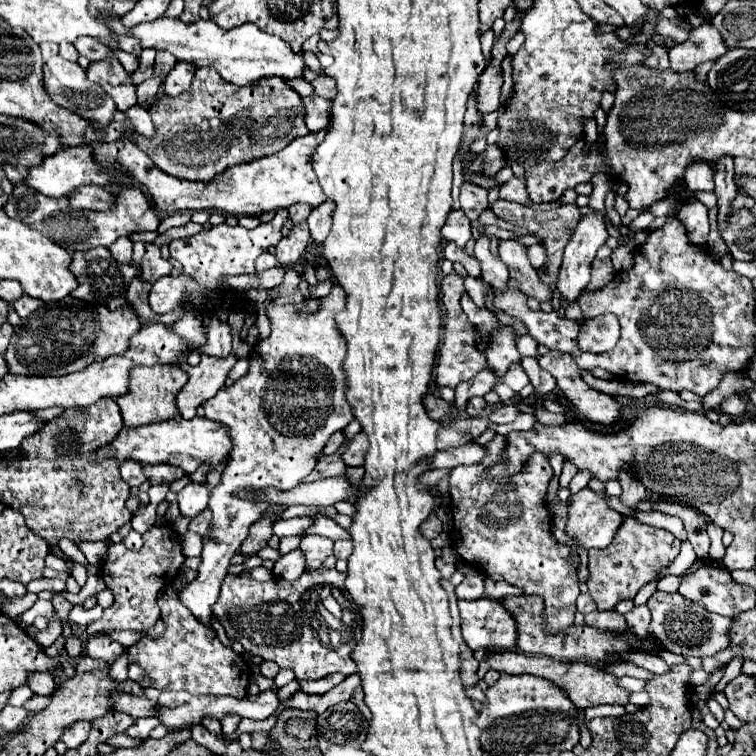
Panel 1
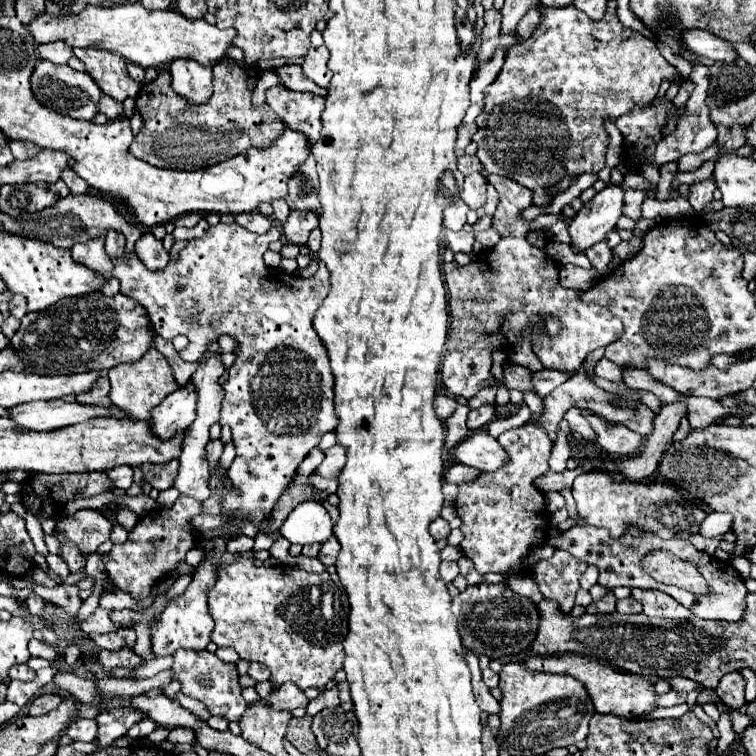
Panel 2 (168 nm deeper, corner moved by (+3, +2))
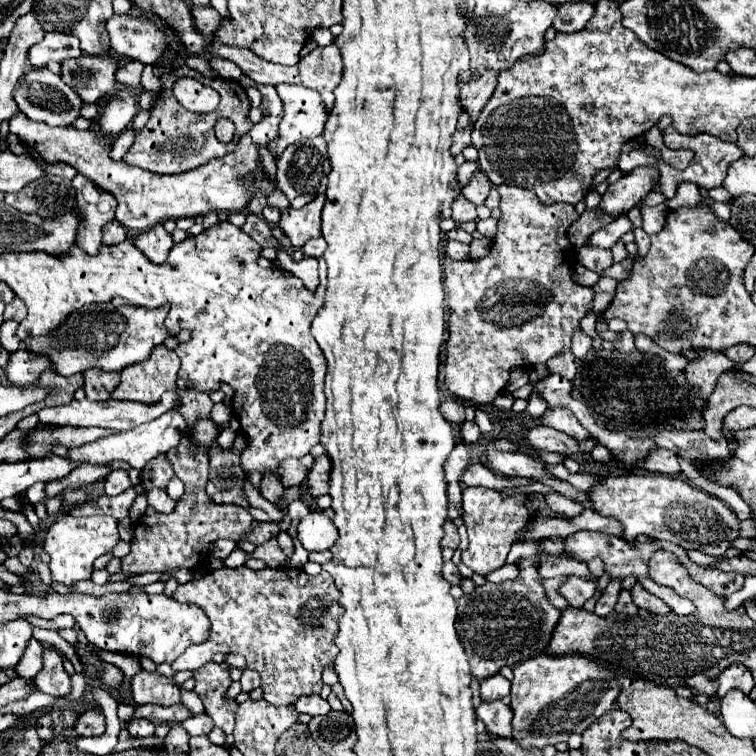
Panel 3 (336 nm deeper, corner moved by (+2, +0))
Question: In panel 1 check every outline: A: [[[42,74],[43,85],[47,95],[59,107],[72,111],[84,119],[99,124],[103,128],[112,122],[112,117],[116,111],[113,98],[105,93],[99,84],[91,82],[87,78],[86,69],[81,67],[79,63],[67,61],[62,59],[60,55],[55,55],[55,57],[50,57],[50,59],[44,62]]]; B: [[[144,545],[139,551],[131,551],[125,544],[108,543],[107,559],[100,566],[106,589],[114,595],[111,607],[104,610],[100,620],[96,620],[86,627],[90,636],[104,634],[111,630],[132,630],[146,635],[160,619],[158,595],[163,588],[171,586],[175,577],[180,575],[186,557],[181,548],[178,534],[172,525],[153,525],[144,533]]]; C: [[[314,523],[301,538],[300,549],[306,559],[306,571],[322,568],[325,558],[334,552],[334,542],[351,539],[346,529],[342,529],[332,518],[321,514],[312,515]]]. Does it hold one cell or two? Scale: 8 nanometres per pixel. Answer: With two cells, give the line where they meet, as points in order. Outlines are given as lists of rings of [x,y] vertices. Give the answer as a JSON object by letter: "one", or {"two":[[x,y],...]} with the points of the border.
{"A":"one","B":"one","C":{"two":[[306,534],[315,533],[326,536],[333,542]]}}

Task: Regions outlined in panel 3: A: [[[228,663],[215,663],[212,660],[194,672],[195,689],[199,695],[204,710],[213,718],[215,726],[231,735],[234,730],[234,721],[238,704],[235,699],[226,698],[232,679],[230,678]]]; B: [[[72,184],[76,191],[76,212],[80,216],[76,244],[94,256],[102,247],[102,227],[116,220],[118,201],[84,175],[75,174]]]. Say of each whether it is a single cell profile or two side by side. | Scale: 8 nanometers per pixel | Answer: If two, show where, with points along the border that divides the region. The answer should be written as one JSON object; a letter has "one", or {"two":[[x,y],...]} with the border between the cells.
{"A":"one","B":"one"}

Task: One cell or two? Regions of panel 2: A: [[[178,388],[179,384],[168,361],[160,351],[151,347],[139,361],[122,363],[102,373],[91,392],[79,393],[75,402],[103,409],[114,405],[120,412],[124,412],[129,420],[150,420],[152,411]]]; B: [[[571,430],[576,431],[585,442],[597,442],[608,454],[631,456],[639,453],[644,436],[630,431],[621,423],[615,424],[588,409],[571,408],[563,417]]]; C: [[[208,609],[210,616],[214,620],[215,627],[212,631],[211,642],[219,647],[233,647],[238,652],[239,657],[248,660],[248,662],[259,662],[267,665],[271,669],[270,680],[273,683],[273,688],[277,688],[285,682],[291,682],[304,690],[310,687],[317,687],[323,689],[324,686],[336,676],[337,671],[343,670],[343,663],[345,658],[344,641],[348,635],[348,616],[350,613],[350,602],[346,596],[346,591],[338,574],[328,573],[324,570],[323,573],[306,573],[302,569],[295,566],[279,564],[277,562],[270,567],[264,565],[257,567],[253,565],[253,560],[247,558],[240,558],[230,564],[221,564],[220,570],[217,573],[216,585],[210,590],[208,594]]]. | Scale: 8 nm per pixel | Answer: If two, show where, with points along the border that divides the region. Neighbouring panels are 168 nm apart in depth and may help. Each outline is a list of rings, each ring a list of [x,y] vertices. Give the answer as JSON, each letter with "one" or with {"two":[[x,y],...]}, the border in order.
{"A":{"two":[[106,372],[110,383],[108,399],[112,404]]},"B":{"two":[[582,409],[580,412],[595,433],[597,441]]},"C":"one"}

